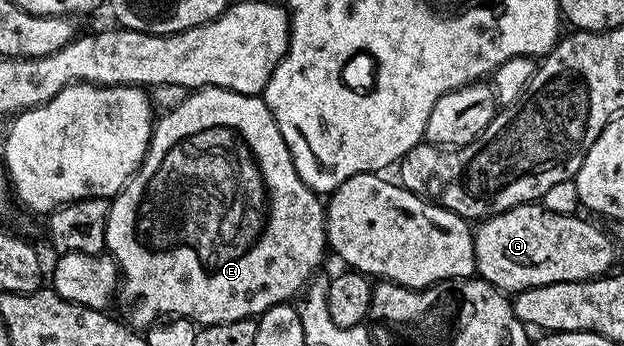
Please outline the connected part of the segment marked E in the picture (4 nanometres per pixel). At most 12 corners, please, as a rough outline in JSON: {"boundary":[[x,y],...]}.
{"boundary":[[193,90],[108,208],[122,291],[205,327],[329,250],[260,95]]}

